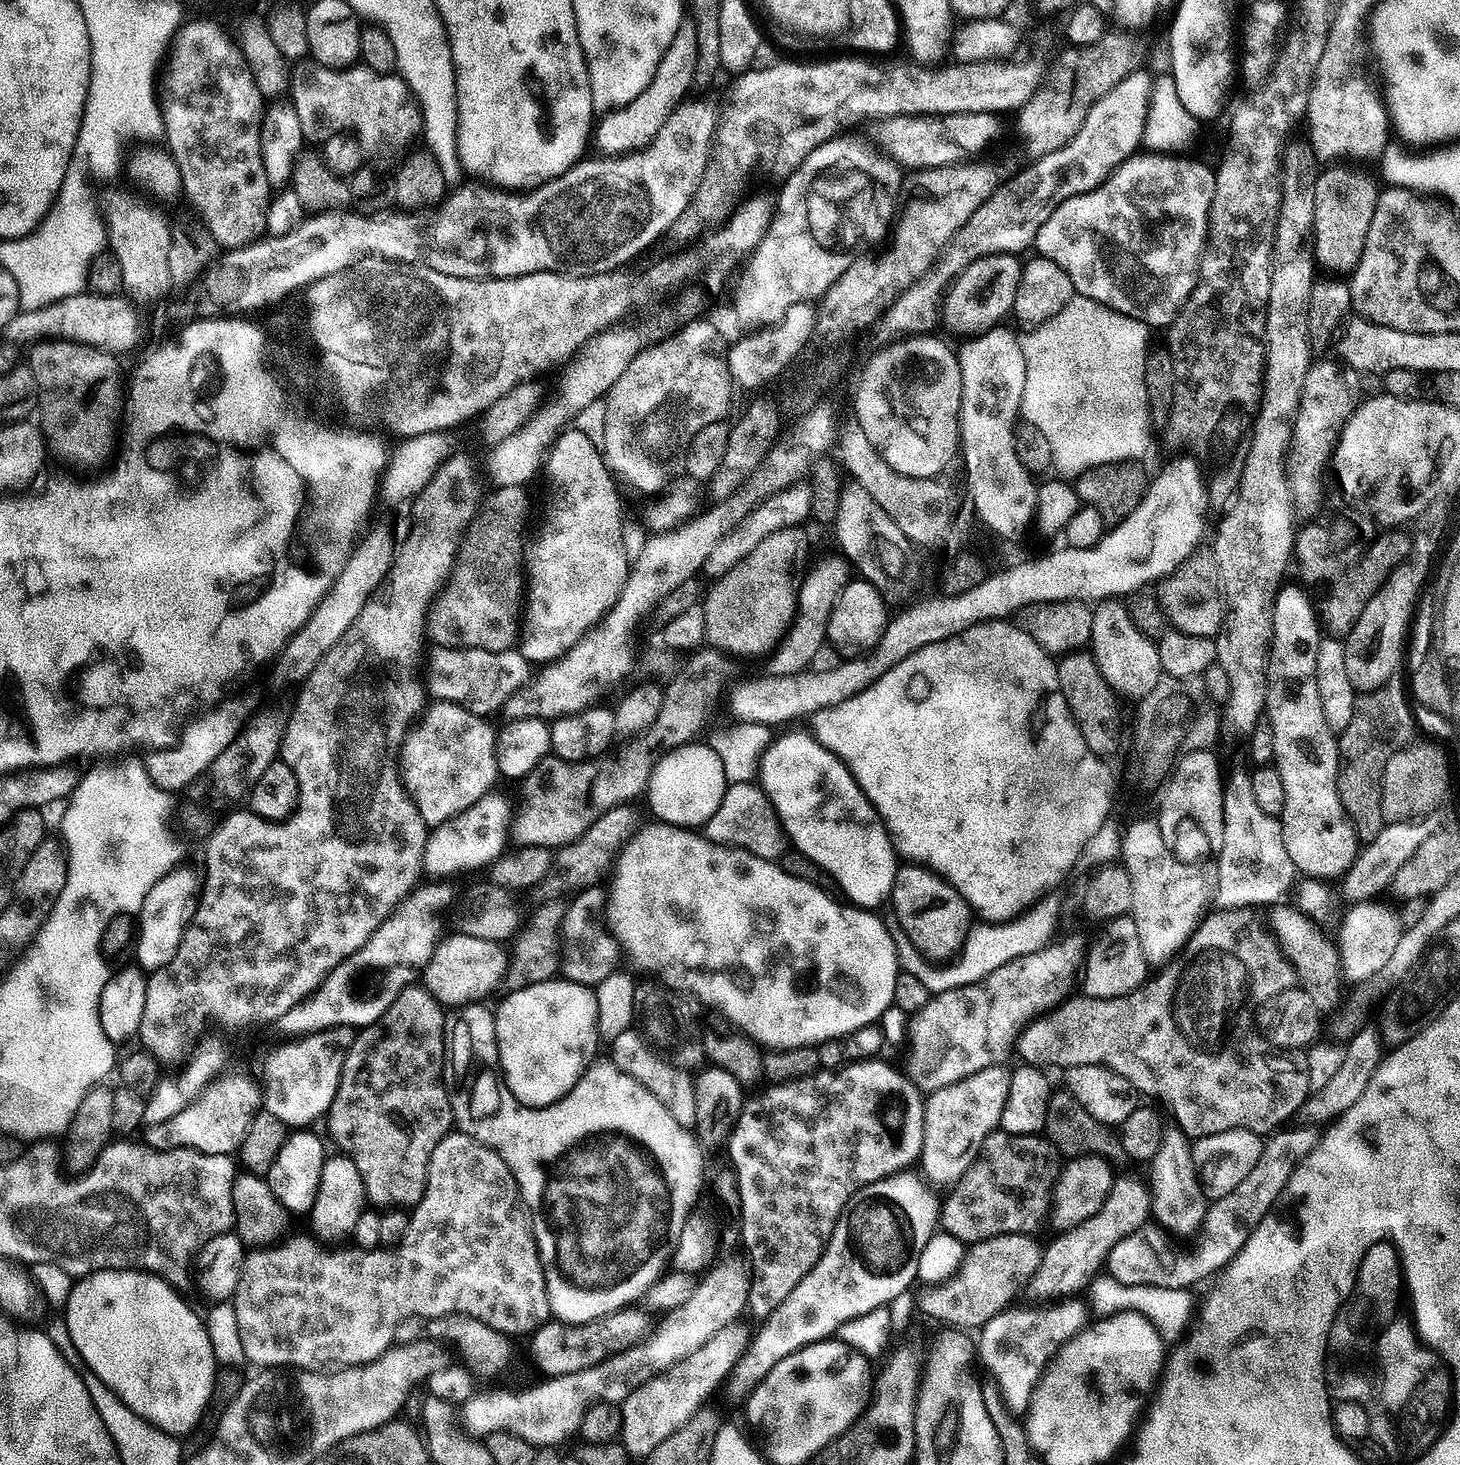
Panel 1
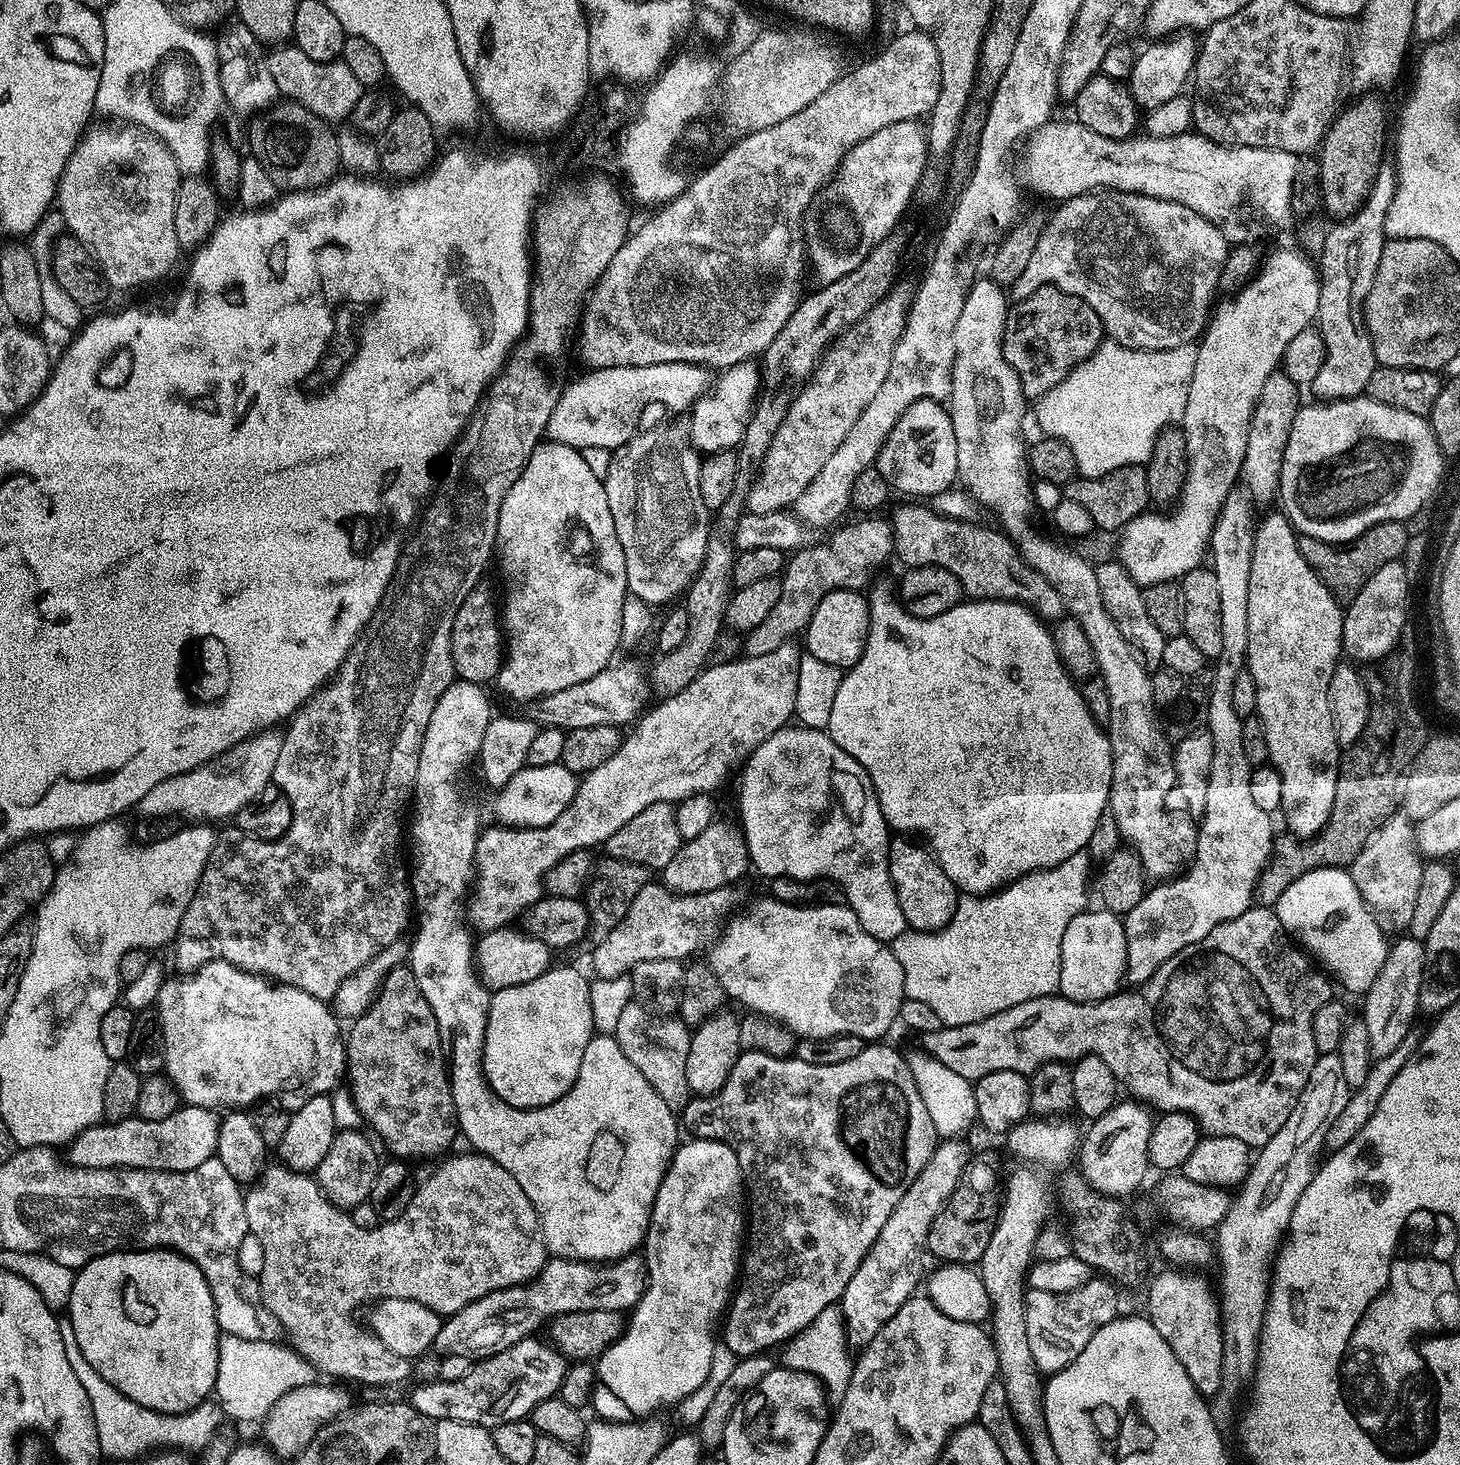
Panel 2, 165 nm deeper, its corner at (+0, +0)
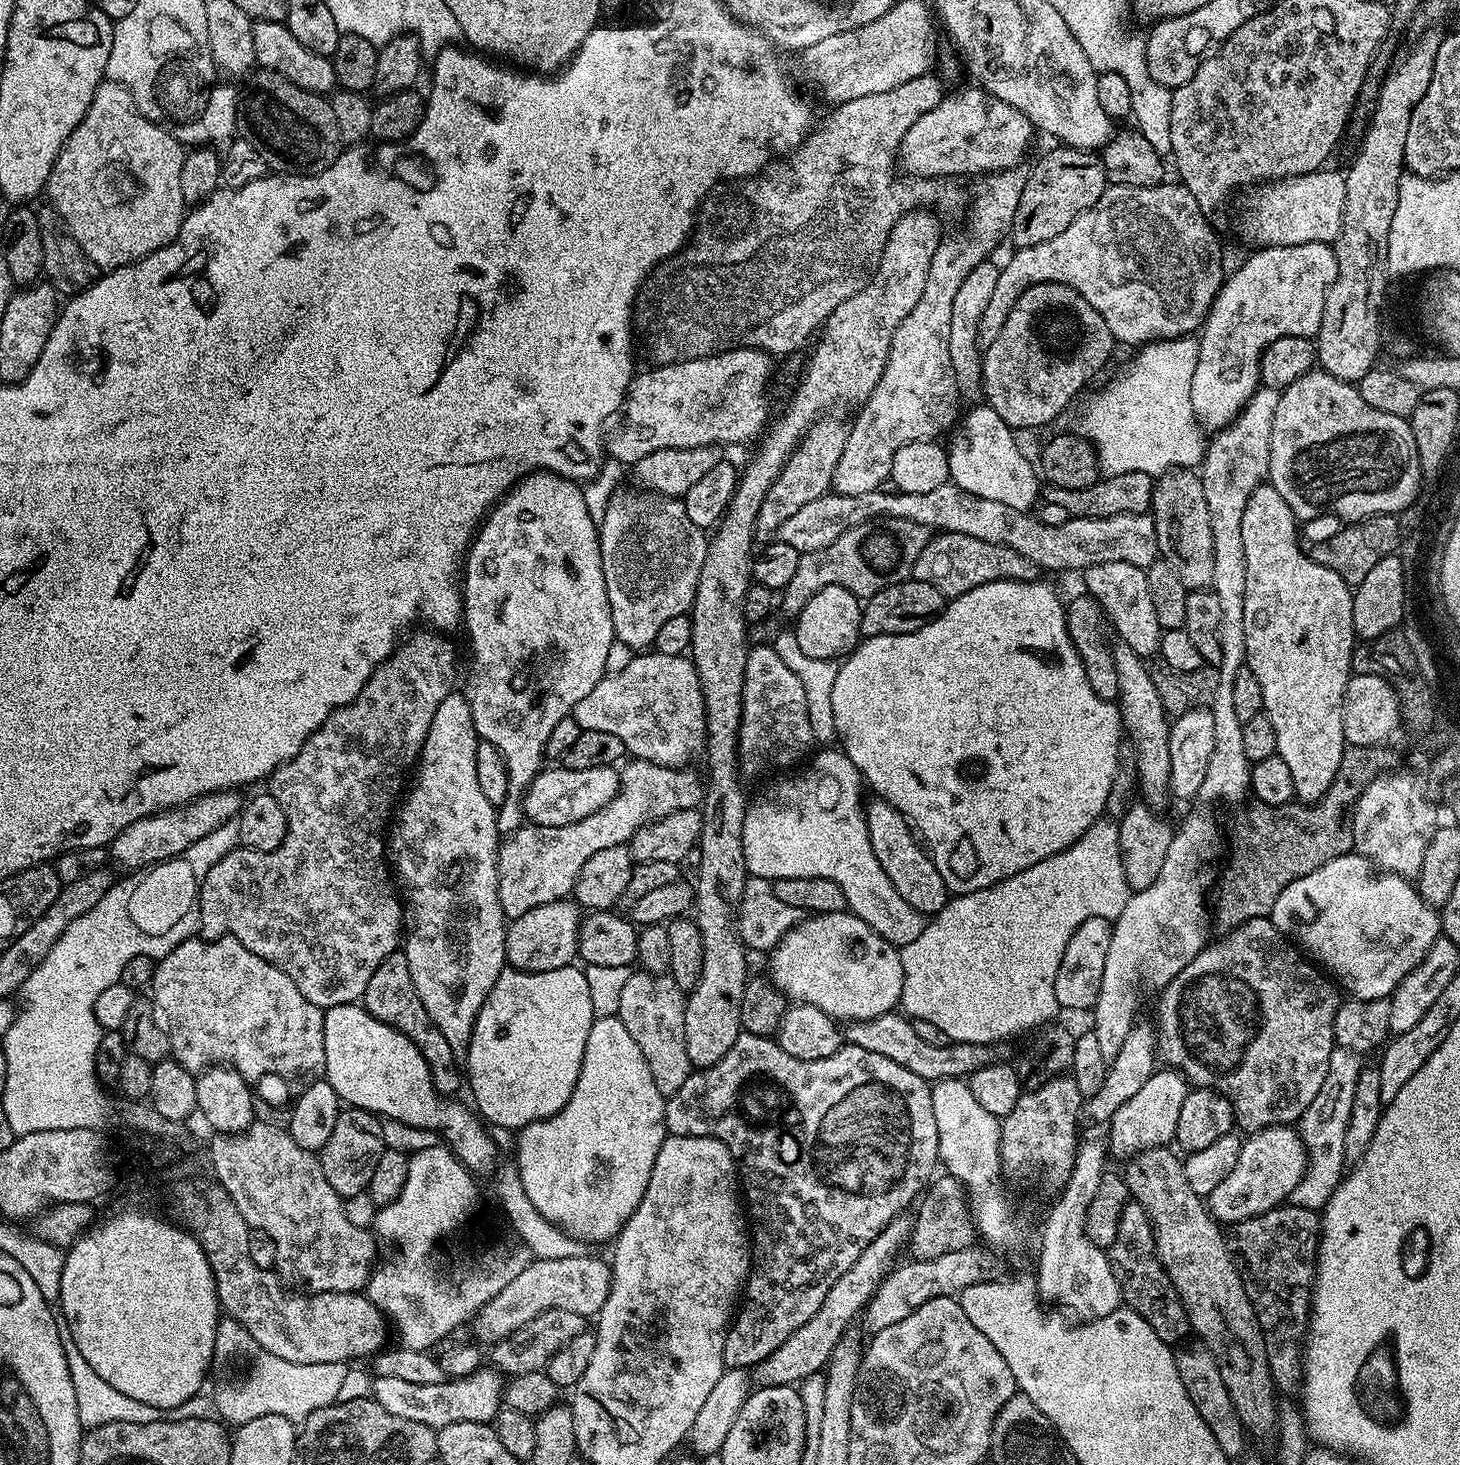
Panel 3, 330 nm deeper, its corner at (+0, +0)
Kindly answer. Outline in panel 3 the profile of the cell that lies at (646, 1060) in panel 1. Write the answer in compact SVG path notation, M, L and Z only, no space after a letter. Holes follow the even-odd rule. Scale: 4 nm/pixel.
M643 970L633 971L622 987L620 1011L618 1013L622 1026L630 1030L634 1042L638 1042L638 1050L642 1050L642 1058L646 1058L646 1066L650 1066L650 1075L654 1078L654 1086L658 1086L660 1093L665 1098L682 1090L682 1082L693 1072L690 1058L686 1054L686 1014L684 1001L686 993L672 980L671 975L657 974Z

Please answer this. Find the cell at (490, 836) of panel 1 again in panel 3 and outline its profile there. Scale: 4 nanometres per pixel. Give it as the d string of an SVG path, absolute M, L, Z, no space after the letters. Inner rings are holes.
M548 766L536 775L524 792L524 818L527 823L538 826L570 826L602 810L606 802L615 798L619 789L620 773L615 767L570 770L563 766Z

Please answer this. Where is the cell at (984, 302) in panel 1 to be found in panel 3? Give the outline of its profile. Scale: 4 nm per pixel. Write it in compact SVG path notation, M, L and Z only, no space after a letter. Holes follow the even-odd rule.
M1052 146L1048 153L1028 172L1018 210L1014 210L1014 222L1010 229L1016 248L1038 246L1058 238L1078 214L1082 214L1109 188L1103 159L1095 151L1067 146Z

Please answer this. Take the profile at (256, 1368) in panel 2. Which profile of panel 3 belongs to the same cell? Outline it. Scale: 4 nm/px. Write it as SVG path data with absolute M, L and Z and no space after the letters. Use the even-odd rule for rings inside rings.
M224 1314L216 1322L214 1334L214 1356L217 1361L232 1360L235 1356L245 1356L252 1360L248 1373L237 1384L228 1384L220 1393L215 1393L216 1415L225 1425L239 1426L262 1414L282 1414L293 1422L302 1422L314 1410L325 1408L341 1399L340 1391L348 1380L347 1363L318 1362L314 1366L287 1364L274 1354L264 1352L254 1338L234 1317Z

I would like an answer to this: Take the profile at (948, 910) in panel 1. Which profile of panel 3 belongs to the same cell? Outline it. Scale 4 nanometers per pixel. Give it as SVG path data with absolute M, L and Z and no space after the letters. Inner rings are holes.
M879 798L869 799L864 813L866 826L870 830L870 846L874 846L874 858L878 858L878 866L886 870L886 878L894 882L894 890L898 890L898 894L902 894L914 910L925 914L941 912L950 899L948 887L946 882L942 882L942 874L938 874L935 862L909 820L890 806L890 802Z

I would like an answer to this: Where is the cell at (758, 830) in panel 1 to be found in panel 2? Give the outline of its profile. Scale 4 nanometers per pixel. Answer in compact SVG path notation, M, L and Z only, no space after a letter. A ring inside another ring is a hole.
M717 819L715 822L706 827L706 830L703 830L697 837L690 838L689 840L684 840L681 843L680 849L678 850L678 854L674 854L674 858L670 858L670 862L663 868L662 870L662 882L664 886L671 891L677 894L683 894L685 896L693 896L694 894L698 894L699 892L709 892L710 890L718 890L719 888L727 888L729 886L735 885L737 882L736 879L739 878L740 875L743 874L744 871L749 871L750 861L748 858L748 842L744 839L744 830L743 827L739 823L733 822L733 824L727 824L726 821Z

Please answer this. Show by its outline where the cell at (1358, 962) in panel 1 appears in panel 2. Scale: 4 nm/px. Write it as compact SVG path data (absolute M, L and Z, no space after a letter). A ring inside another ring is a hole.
M1404 814L1393 815L1377 828L1368 845L1350 865L1354 886L1358 886L1362 898L1376 913L1381 925L1389 929L1407 929L1414 906L1417 905L1418 886L1421 885L1425 861L1414 847L1413 840L1414 828L1409 817Z

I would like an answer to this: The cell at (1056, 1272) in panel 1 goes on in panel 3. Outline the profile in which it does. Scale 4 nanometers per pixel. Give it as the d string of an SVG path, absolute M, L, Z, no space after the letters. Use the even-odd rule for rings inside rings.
M1295 1127L1264 1128L1261 1132L1251 1133L1247 1139L1240 1145L1238 1163L1234 1165L1234 1170L1230 1170L1230 1174L1226 1174L1222 1183L1206 1198L1208 1211L1224 1226L1236 1226L1241 1220L1281 1207L1291 1197L1298 1182L1302 1182L1304 1173L1308 1170L1308 1149L1300 1141L1300 1133Z

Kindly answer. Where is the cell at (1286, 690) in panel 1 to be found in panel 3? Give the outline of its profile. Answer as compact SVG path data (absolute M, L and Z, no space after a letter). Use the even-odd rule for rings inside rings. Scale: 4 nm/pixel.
M1271 483L1259 484L1250 494L1250 502L1246 502L1246 510L1242 510L1242 550L1246 554L1246 594L1244 595L1244 633L1246 634L1246 654L1244 659L1247 668L1262 682L1262 702L1264 703L1263 715L1270 718L1274 725L1274 732L1278 734L1276 755L1290 766L1290 774L1294 777L1294 790L1296 800L1305 804L1314 804L1322 799L1326 790L1330 790L1330 782L1334 782L1334 774L1338 774L1338 766L1344 757L1346 741L1344 738L1344 699L1348 682L1352 679L1352 651L1355 650L1358 637L1354 630L1354 606L1352 605L1353 589L1334 570L1326 570L1318 562L1314 562L1307 551L1300 549L1300 540L1296 537L1298 521L1296 515L1286 506L1286 498L1272 488Z

